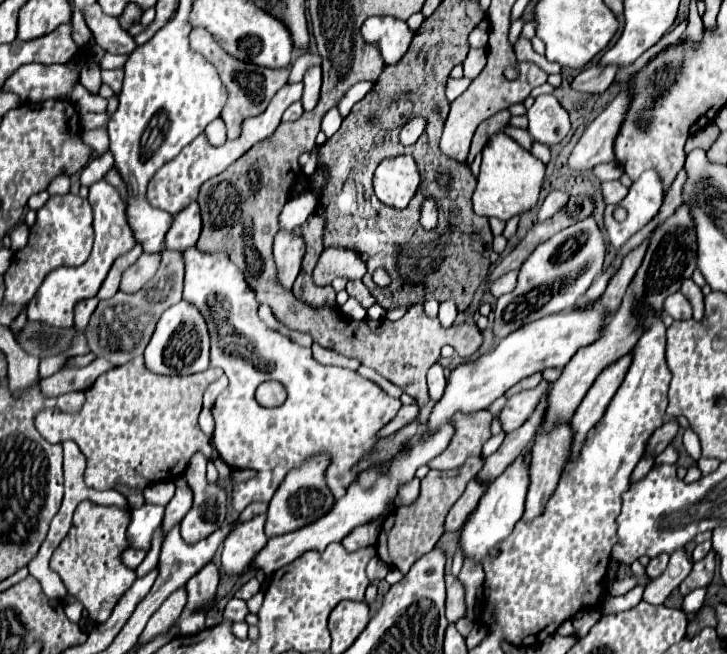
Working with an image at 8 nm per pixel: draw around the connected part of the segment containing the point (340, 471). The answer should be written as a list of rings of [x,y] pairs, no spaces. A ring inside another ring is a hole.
[[[192,248],[184,252],[184,262],[184,300],[194,302],[206,318],[212,338],[212,366],[222,368],[228,376],[228,386],[212,408],[216,420],[214,446],[230,468],[250,468],[258,472],[254,480],[234,486],[234,510],[242,512],[256,500],[270,502],[284,476],[304,462],[304,458],[322,450],[332,454],[325,474],[326,483],[336,500],[342,498],[348,486],[358,478],[358,472],[352,468],[374,450],[378,432],[396,416],[400,400],[390,398],[358,372],[316,362],[310,348],[270,330],[258,318],[254,290],[226,252],[218,250],[210,254]],[[268,380],[284,384],[288,392],[280,408],[264,408],[254,398],[256,388]]]

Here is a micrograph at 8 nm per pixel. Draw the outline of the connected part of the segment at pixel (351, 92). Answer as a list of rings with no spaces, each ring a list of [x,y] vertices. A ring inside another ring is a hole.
[[[369,81],[359,82],[352,86],[342,97],[342,108],[338,108],[340,116],[346,118],[346,116],[350,114],[350,110],[352,110],[352,106],[354,106],[358,100],[362,100],[362,98],[372,90],[372,86],[374,86],[374,83]]]

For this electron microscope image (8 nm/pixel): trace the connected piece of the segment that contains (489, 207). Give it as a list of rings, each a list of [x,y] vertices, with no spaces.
[[[498,132],[490,138],[490,142],[482,150],[482,168],[478,176],[478,186],[474,190],[474,212],[478,216],[508,222],[510,218],[520,216],[536,206],[542,180],[544,180],[542,162],[538,162],[538,158],[534,158],[530,152],[518,146],[510,136]]]

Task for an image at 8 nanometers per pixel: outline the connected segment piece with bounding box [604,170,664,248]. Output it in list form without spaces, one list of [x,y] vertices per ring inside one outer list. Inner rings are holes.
[[[646,170],[630,188],[628,196],[618,204],[626,208],[626,220],[618,222],[614,218],[616,206],[606,206],[604,220],[608,240],[614,248],[620,248],[630,236],[634,236],[642,226],[646,226],[660,210],[664,198],[664,184],[656,170]]]

